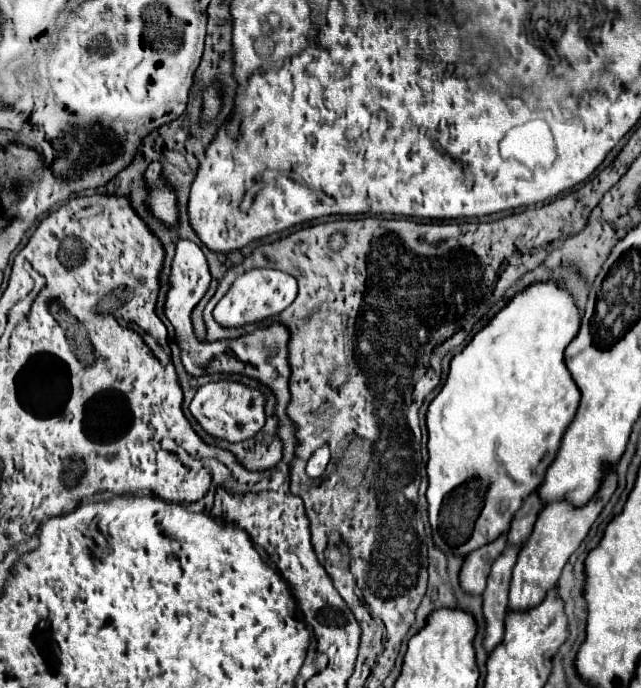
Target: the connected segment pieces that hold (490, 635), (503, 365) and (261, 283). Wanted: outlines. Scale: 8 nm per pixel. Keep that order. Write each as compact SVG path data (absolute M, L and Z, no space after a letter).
M507 545L505 551L491 565L491 573L487 579L487 589L483 593L483 613L487 619L485 633L485 649L491 653L503 639L505 633L505 615L507 615L507 595L511 583L511 571L517 561L517 555L523 545Z
M559 281L533 283L519 291L489 321L489 325L485 325L469 345L451 359L447 381L427 407L429 521L435 543L447 555L453 553L465 557L467 553L495 541L509 529L523 499L543 483L545 471L553 463L561 437L573 421L581 399L581 393L563 361L563 351L579 333L579 325L581 315L575 299Z
M251 269L235 279L231 289L213 309L213 319L227 329L243 327L279 315L295 301L295 297L297 297L297 281L291 275L277 269Z

